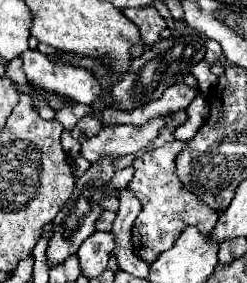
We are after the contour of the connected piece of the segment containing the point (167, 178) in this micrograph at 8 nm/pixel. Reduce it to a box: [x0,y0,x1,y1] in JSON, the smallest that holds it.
[128,141,218,263]

